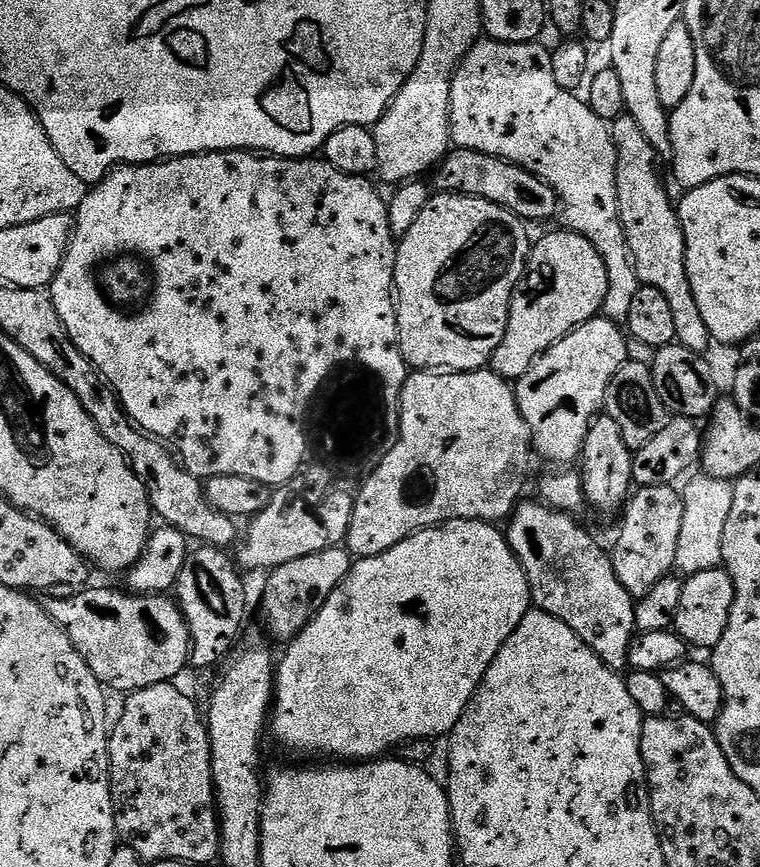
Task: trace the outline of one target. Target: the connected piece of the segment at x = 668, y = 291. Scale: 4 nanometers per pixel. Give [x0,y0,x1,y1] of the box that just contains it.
[611,114,714,353]

